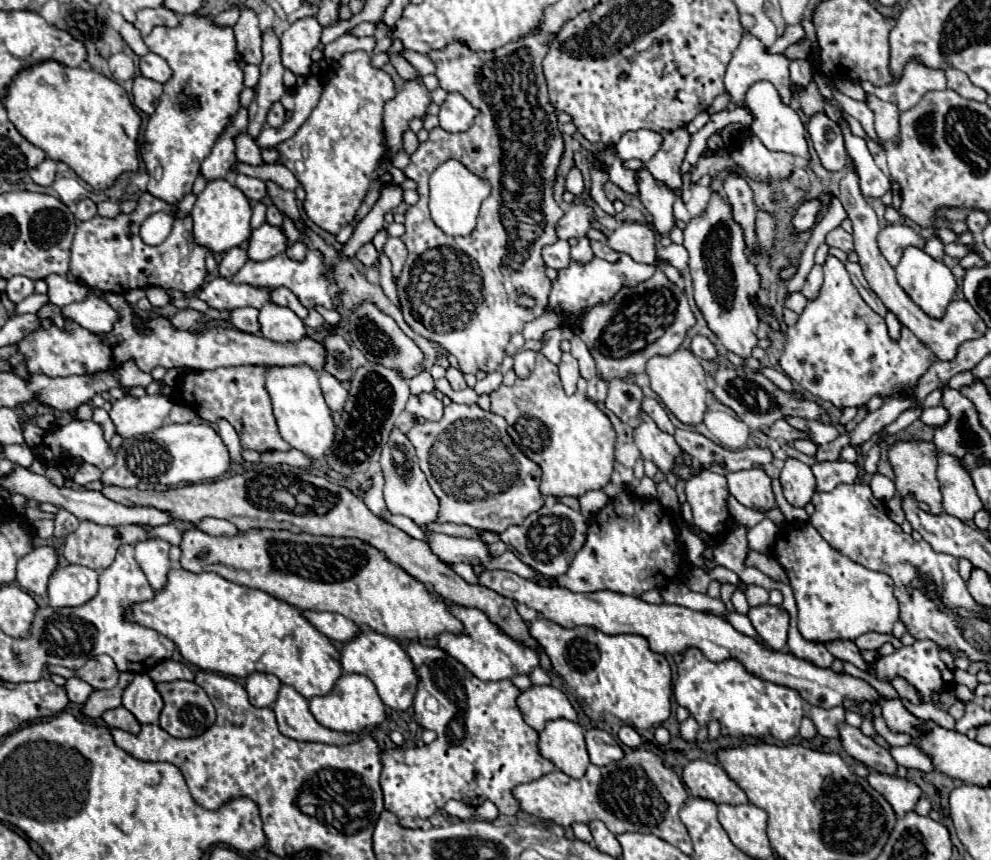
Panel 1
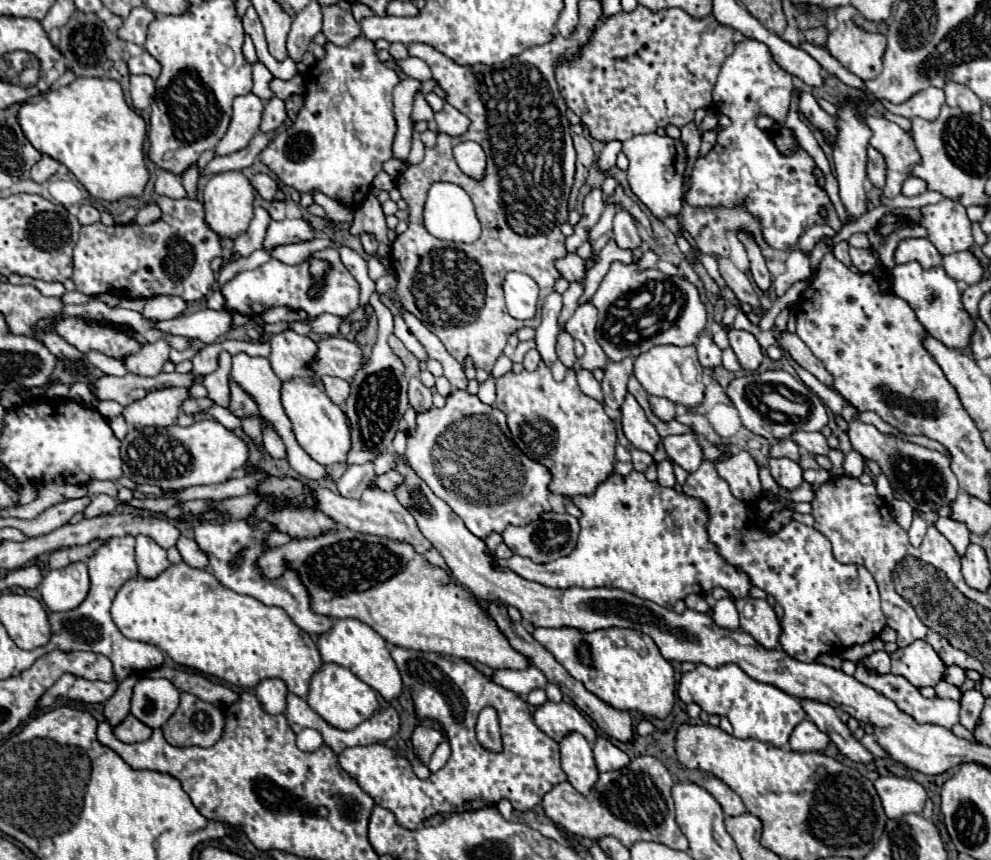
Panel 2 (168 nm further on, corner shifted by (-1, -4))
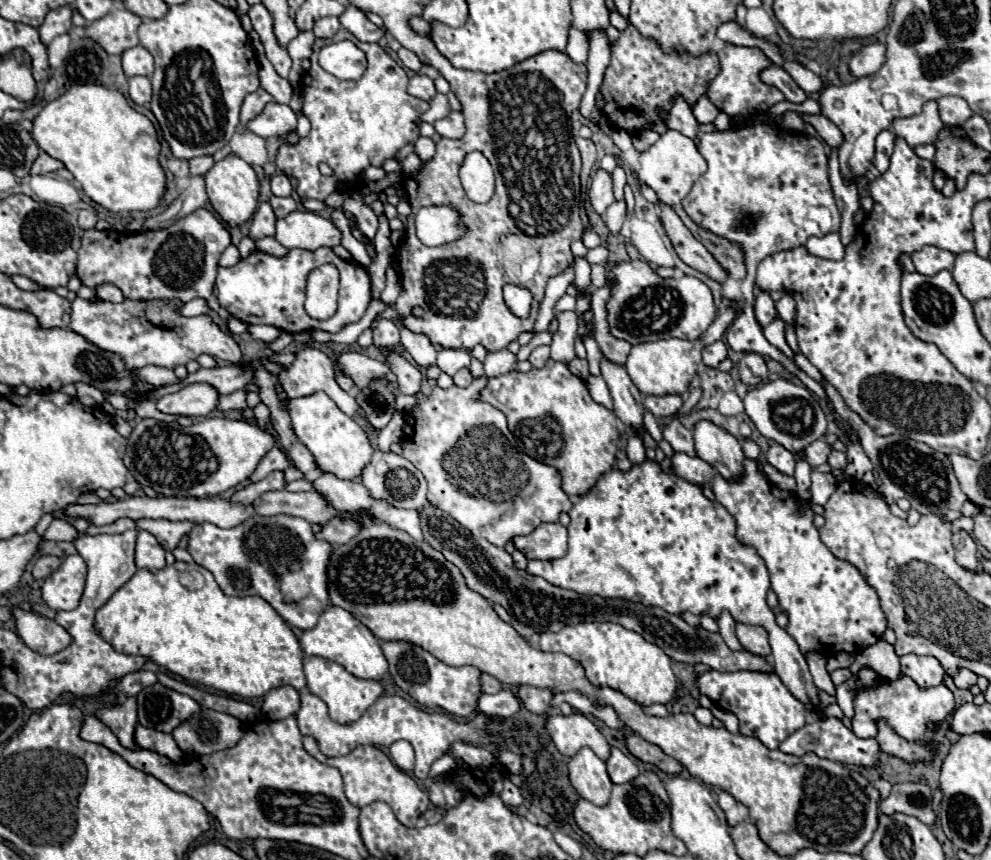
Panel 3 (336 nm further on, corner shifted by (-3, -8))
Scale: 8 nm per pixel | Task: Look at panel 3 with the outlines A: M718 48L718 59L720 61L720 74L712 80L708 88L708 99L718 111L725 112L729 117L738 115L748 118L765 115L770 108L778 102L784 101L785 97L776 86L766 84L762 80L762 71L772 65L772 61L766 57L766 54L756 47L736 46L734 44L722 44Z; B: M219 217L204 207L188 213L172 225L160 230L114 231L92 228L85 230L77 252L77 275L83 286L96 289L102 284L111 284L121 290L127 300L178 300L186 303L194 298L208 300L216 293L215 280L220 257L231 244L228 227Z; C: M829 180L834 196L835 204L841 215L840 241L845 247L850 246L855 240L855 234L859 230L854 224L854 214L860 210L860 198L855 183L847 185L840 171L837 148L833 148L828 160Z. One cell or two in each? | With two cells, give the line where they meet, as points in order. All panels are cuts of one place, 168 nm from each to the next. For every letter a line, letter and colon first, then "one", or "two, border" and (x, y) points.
A: one
B: one
C: one

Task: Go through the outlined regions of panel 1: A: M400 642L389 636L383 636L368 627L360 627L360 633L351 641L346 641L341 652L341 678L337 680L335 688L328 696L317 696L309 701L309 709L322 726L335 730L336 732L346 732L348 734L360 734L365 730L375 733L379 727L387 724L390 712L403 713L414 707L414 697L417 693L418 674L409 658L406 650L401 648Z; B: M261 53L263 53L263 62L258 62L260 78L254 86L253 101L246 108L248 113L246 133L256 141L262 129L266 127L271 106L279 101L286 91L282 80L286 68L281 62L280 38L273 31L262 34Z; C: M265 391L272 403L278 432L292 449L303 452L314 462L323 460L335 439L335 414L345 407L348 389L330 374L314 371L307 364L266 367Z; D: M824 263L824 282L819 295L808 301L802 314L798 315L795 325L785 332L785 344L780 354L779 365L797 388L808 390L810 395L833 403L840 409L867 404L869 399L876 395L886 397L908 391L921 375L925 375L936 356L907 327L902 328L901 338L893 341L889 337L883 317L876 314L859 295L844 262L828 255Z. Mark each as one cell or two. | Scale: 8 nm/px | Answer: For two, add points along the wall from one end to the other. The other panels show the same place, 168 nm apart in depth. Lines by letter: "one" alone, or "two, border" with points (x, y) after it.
A: two, border (344, 673), (354, 672), (364, 675), (374, 685), (380, 700), (389, 712)
B: one
C: two, border (320, 372), (318, 380), (324, 402), (334, 414)
D: one

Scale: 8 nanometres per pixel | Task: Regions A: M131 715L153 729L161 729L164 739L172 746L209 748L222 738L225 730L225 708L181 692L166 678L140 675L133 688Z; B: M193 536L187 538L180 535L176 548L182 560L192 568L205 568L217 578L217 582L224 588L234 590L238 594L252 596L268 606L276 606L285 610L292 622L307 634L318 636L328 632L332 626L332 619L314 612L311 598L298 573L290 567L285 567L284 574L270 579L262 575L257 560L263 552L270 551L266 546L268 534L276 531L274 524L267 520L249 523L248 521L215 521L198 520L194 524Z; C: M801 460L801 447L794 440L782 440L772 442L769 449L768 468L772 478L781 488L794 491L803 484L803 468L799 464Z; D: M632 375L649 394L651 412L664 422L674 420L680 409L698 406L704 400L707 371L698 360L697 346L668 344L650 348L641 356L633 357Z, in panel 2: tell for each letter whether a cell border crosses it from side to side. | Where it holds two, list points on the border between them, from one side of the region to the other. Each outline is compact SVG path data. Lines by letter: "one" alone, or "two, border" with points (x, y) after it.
A: two, border (181, 692), (177, 708), (161, 728)
B: two, border (193, 539), (207, 557), (207, 568)
C: two, border (769, 457), (789, 457), (798, 462)
D: two, border (649, 395), (671, 399), (680, 408)

